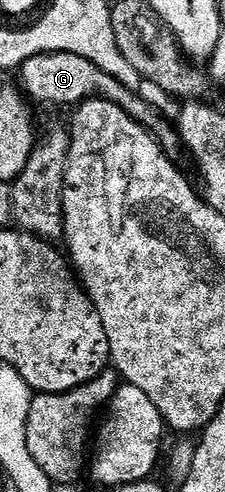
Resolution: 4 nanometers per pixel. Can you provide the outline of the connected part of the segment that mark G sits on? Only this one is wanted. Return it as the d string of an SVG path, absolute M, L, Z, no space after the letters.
M70 53L38 54L27 57L19 66L19 69L21 81L19 84L22 86L23 92L33 102L41 101L44 105L72 105L71 107L78 107L83 101L95 96L103 97L105 101L122 107L122 111L126 111L126 115L130 115L138 124L149 130L169 157L176 159L179 158L179 153L182 153L179 128L169 118L163 116L157 106L155 109L146 98L142 97L143 95L130 90L129 87L124 87L118 79L114 79L101 71L89 59Z

